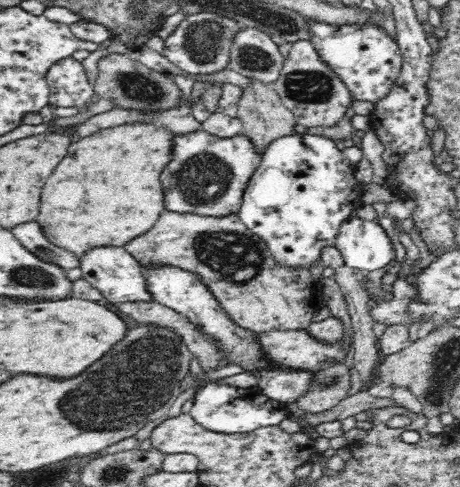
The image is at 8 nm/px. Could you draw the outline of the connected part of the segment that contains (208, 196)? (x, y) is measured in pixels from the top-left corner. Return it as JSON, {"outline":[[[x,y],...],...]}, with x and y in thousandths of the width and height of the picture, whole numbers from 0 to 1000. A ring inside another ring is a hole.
{"outline":[[[439,263],[404,275],[376,275],[376,279],[383,283],[378,283],[378,300],[374,300],[374,329],[352,349],[352,361],[348,361],[352,386],[361,394],[361,402],[357,402],[361,431],[374,437],[417,437],[470,448],[517,439],[533,386],[567,331],[548,290],[526,275],[504,283],[478,283]]]}

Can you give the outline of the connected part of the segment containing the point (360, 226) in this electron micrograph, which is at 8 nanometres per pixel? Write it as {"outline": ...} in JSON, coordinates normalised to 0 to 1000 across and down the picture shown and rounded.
{"outline":[[[761,446],[757,454],[748,456],[748,462],[741,464],[741,476],[726,499],[730,499],[728,507],[746,526],[750,546],[780,552],[796,563],[843,546],[861,526],[857,501],[852,501],[848,485],[839,480],[839,472],[826,458],[791,452],[783,446]]]}

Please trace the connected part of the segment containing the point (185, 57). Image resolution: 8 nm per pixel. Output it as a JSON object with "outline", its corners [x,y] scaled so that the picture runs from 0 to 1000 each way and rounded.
{"outline":[[[426,25],[407,31],[372,72],[359,80],[359,97],[350,111],[391,144],[409,152],[465,152],[500,142],[500,99],[509,76],[533,60],[515,41],[478,33],[467,25]]]}

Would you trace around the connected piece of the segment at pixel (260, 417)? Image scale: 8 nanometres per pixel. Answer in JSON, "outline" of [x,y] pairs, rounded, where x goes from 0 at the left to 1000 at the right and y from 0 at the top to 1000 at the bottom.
{"outline":[[[448,789],[426,803],[422,834],[411,846],[417,858],[452,883],[474,889],[517,891],[574,881],[576,875],[607,873],[617,858],[630,856],[624,834],[576,813],[561,793],[509,797],[500,789]]]}

